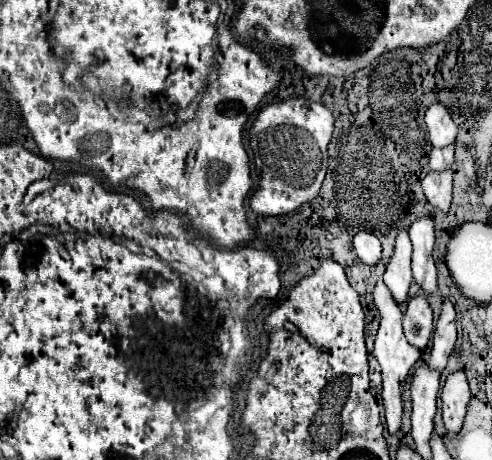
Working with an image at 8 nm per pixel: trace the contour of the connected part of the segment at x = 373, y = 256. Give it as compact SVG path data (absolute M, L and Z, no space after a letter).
M358 232L354 236L354 250L358 258L368 266L376 266L382 260L380 240L372 232Z

